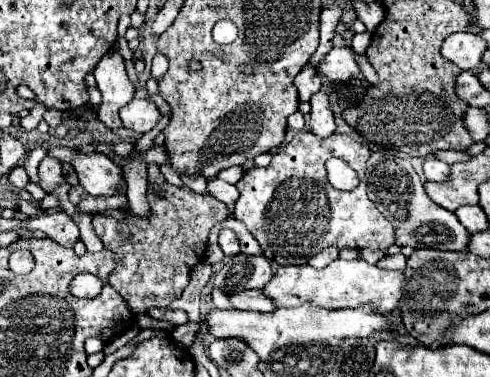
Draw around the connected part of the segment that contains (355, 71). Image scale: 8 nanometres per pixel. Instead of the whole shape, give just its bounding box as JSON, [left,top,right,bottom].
[317,47,363,81]

